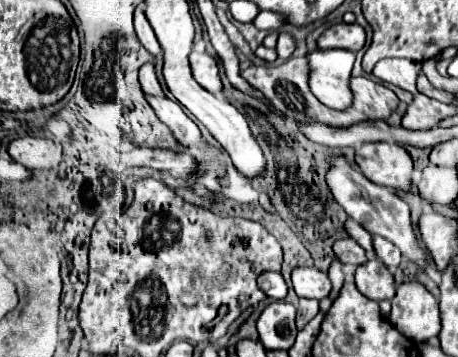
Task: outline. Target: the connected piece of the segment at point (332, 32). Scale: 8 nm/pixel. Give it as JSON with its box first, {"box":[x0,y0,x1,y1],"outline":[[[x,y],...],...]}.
{"box":[317,22,365,52],"outline":[[[345,22],[333,24],[317,40],[317,46],[321,50],[341,48],[341,50],[357,52],[363,48],[363,44],[365,44],[365,30],[359,24],[345,24]]]}

